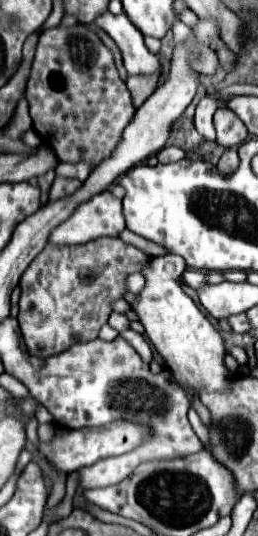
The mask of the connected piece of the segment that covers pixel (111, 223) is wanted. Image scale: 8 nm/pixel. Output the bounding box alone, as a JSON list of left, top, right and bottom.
[49,191,125,245]

